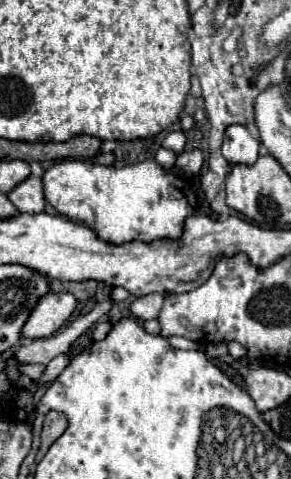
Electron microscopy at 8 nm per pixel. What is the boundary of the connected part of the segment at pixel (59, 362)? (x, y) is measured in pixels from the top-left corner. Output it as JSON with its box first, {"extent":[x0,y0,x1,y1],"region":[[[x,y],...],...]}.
{"extent":[39,353,71,385],"region":[[[69,353],[57,355],[57,357],[47,365],[47,371],[45,371],[45,375],[41,377],[39,385],[41,385],[41,383],[47,383],[47,381],[51,381],[51,379],[55,379],[55,377],[69,365],[69,361],[71,361],[71,355],[69,355]]]}

